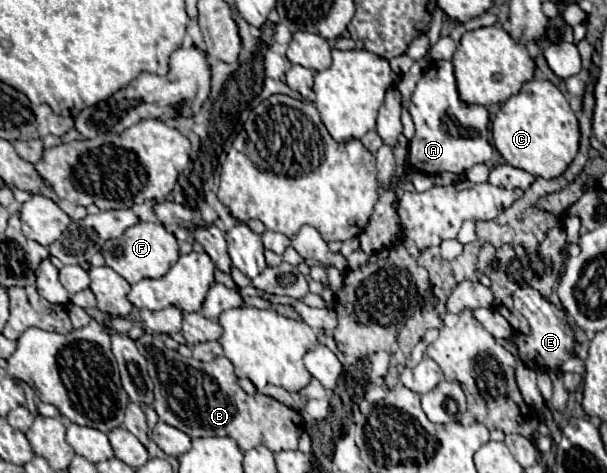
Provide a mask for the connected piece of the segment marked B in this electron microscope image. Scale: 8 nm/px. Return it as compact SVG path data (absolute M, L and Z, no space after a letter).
M142 333L136 339L136 345L148 361L148 373L154 381L154 409L164 423L190 437L234 437L242 451L258 445L268 447L272 453L298 449L298 439L304 431L302 415L274 397L246 393L238 385L234 365L224 355L210 363L182 357L178 351L168 349L162 339L152 333Z

